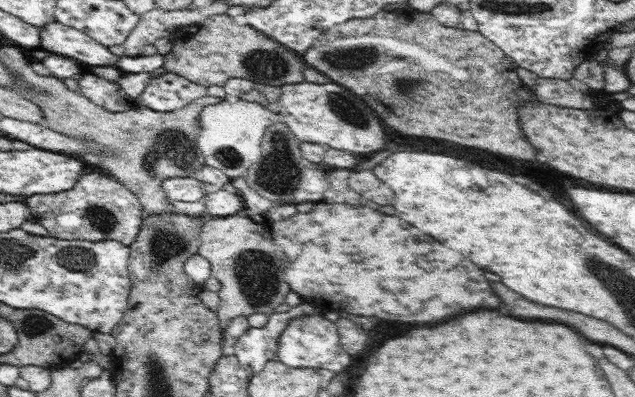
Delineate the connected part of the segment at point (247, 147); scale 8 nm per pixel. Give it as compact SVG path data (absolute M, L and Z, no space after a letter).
M241 97L224 99L202 110L196 145L210 167L222 170L230 179L245 177L262 155L262 139L266 127L280 121L282 118L278 111L270 110L258 102L246 101Z

